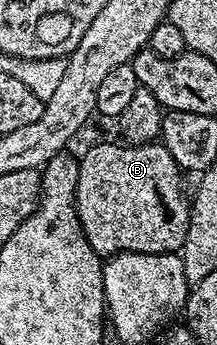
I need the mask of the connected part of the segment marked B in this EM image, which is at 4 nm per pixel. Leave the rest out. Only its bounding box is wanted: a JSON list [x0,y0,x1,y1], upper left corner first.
[72,140,190,256]

